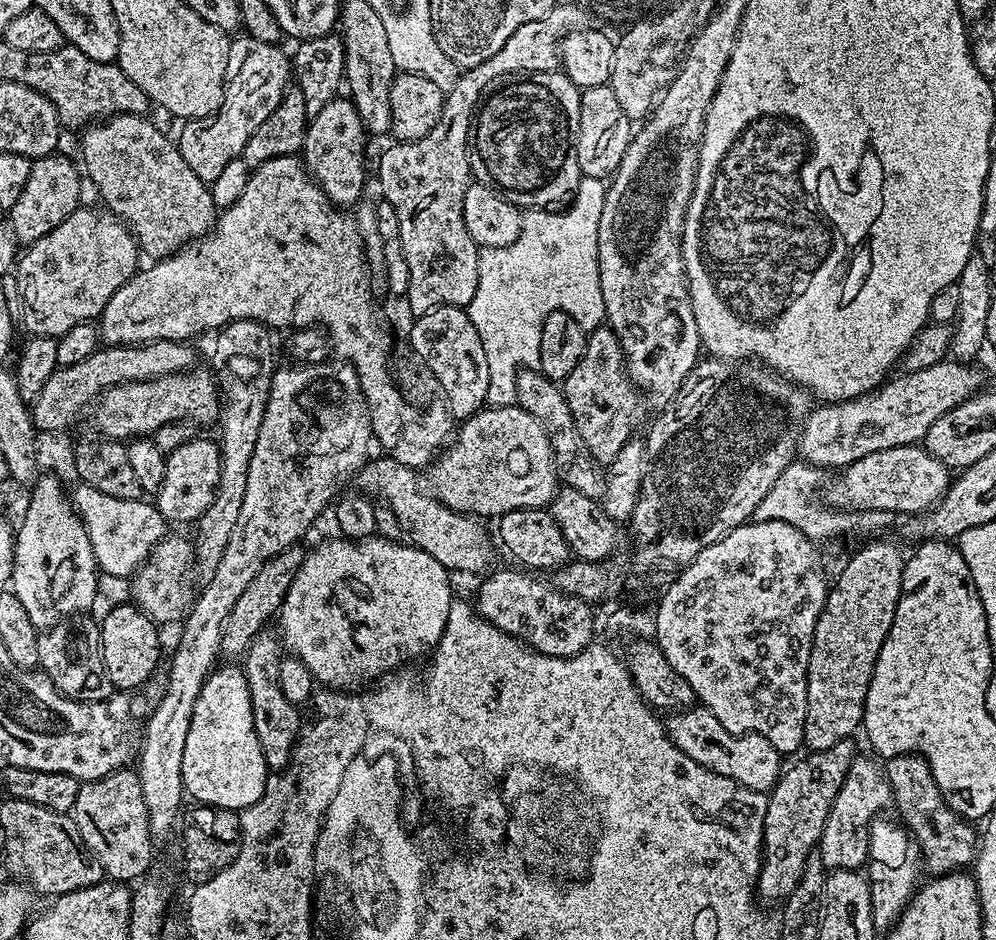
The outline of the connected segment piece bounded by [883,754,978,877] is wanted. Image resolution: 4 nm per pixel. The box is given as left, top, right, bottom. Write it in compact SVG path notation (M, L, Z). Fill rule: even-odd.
M918 755L895 756L883 765L885 776L890 782L892 804L899 823L911 833L913 840L922 849L922 864L932 871L933 877L959 873L973 863L978 851L978 832L962 816L957 816L942 798L928 763Z

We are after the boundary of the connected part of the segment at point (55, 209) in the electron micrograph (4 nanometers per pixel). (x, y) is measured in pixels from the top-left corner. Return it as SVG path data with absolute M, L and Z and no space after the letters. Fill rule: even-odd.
M60 155L39 156L38 159L32 161L30 179L26 181L22 195L18 197L18 202L14 202L12 208L7 209L6 223L12 235L15 236L17 245L27 246L38 242L38 238L50 234L54 226L62 226L62 222L66 222L68 215L75 208L81 207L81 169L75 159L74 161L67 160L66 157Z

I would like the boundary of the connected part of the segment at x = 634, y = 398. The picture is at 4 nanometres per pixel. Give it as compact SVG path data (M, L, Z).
M607 326L591 329L588 332L588 345L578 358L578 366L562 381L562 391L574 414L574 426L588 447L588 452L597 465L606 466L618 458L618 450L633 439L636 419L640 416L641 393L628 377L628 365L624 362L624 351L614 334Z

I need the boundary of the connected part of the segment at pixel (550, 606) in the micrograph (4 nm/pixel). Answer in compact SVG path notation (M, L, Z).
M516 570L520 572L496 572L493 571L491 574L485 575L484 580L480 584L480 589L476 592L476 600L474 599L475 611L484 620L489 620L494 626L498 626L500 630L506 634L510 634L514 638L518 638L523 644L528 645L529 648L533 648L536 652L541 652L547 656L578 656L585 648L589 647L593 643L594 637L592 637L592 608L593 605L587 600L580 600L576 596L570 596L566 592L561 592L559 588L553 586L551 583L548 584L544 580L539 580L539 575L529 574L524 570Z

